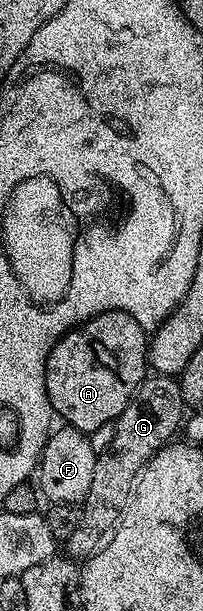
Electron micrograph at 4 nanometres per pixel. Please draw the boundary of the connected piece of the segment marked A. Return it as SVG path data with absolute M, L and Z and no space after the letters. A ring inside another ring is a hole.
M110 310L90 318L88 322L82 322L74 330L65 335L55 346L52 346L47 361L45 372L45 388L51 401L51 409L56 415L59 414L66 425L79 429L84 434L91 436L95 429L101 424L109 424L118 418L119 413L130 404L135 397L136 390L143 385L149 374L149 363L147 361L147 348L149 345L148 331L120 310Z

